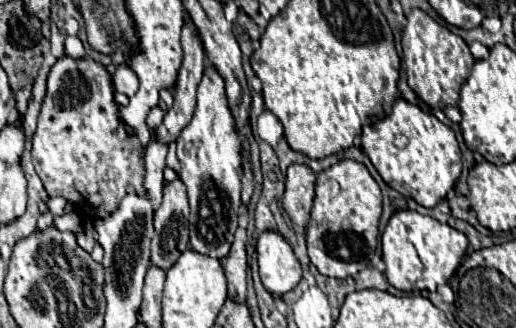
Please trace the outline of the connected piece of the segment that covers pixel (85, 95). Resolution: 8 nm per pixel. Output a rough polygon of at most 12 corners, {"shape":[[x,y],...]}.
{"shape":[[61,56],[33,134],[49,196],[107,218],[143,196],[111,74]]}

